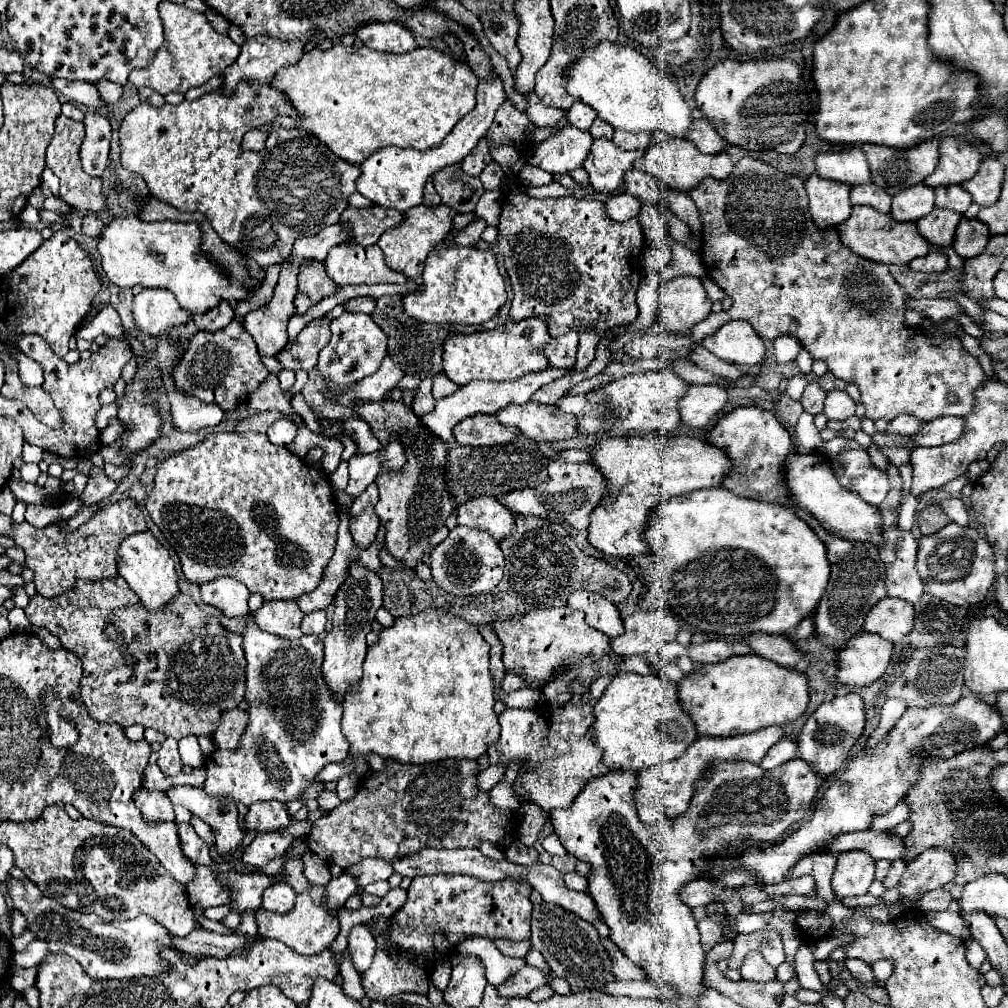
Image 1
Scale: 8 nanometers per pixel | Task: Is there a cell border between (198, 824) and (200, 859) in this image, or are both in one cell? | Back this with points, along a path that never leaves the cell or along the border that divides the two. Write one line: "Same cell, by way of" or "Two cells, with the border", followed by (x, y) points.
Two cells, with the border (189, 822), (192, 824), (192, 827), (194, 827), (194, 829), (197, 831), (197, 834), (203, 840), (205, 840), (205, 842), (209, 846)

